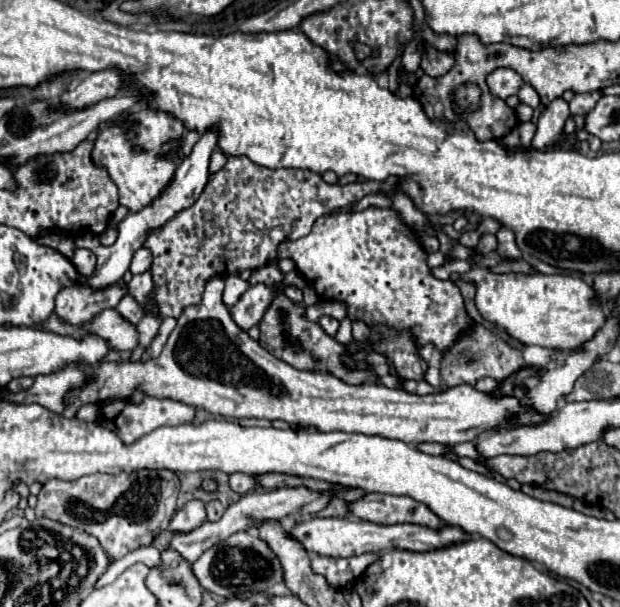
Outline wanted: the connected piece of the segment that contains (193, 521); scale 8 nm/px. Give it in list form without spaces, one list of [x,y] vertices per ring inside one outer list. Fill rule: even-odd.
[[[189,500],[183,508],[179,508],[175,512],[169,530],[173,530],[173,532],[189,532],[189,530],[201,526],[205,520],[207,520],[205,504],[201,500]]]

